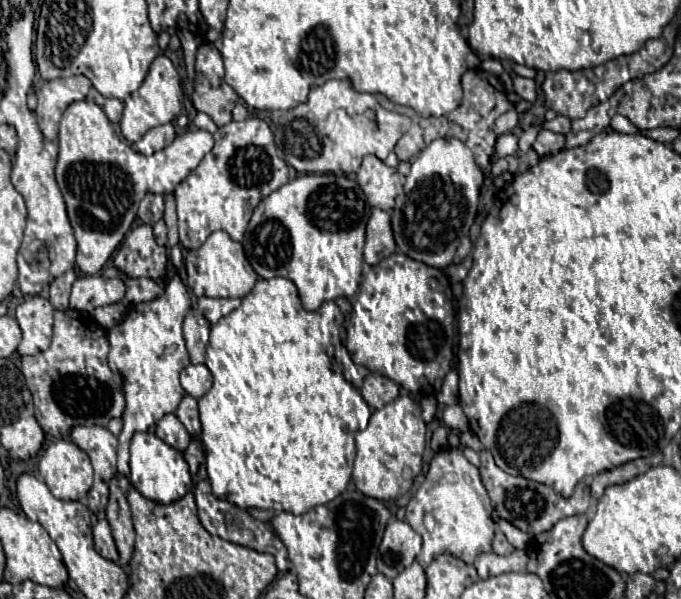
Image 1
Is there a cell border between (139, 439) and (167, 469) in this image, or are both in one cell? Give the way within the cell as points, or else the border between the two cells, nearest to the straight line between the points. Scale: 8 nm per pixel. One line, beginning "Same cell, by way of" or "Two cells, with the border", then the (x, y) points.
Same cell, by way of (152, 458)

